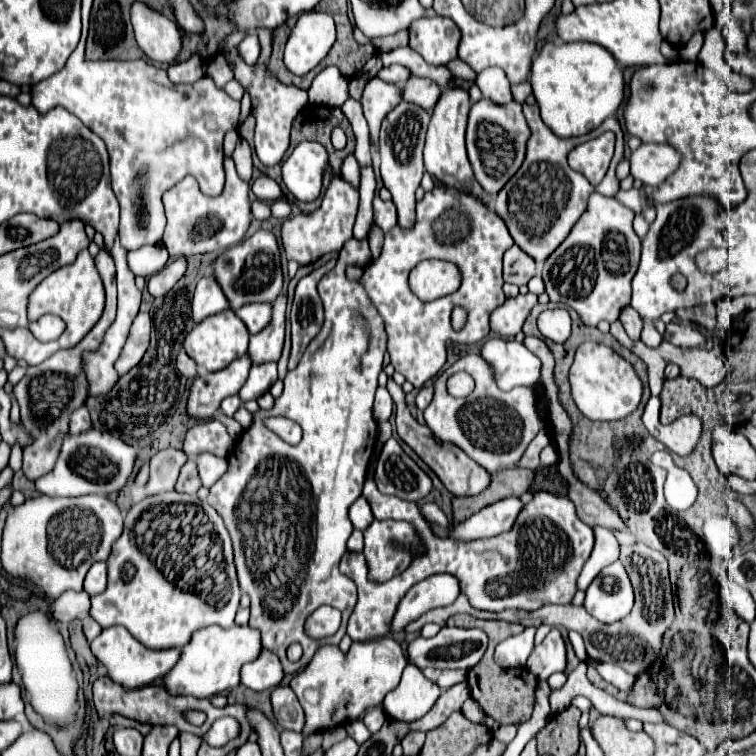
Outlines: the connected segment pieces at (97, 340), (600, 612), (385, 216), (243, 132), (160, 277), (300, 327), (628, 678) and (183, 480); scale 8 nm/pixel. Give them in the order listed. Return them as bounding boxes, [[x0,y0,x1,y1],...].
[[14,251,116,479],[584,561,634,623],[374,195,396,233],[238,111,256,149],[148,257,186,297],[288,258,336,371],[594,663,636,691],[176,461,202,495]]

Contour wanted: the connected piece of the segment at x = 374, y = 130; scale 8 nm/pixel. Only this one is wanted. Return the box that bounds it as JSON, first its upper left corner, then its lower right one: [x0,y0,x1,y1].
[362,77,402,159]

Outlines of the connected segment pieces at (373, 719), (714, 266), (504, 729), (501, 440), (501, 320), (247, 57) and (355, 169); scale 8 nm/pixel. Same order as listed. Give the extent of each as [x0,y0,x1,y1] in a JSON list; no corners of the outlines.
[[364,707,386,733],[696,249,726,271],[493,725,518,745],[424,355,540,471],[490,293,538,337],[238,33,260,65],[342,155,360,189]]

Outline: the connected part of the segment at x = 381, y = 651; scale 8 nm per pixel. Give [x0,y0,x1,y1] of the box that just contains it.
[290,637,408,735]

